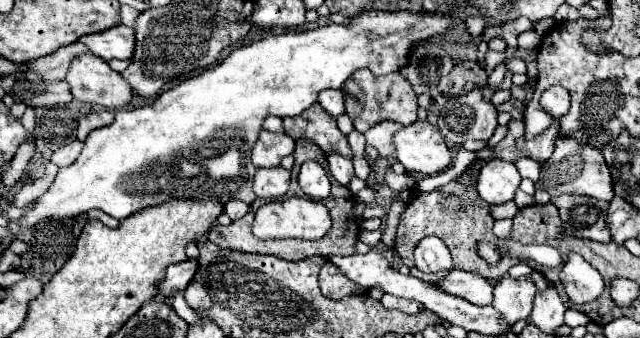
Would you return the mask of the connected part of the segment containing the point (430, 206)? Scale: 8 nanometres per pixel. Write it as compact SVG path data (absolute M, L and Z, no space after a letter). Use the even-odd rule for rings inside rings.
M463 171L457 181L451 181L449 187L443 189L443 193L439 189L431 191L431 193L425 193L425 191L417 191L413 189L411 191L411 201L407 203L405 211L401 213L399 217L399 225L397 225L397 231L395 231L395 251L399 253L399 257L403 259L403 263L413 269L415 267L415 257L413 257L413 251L417 247L417 243L427 237L427 235L437 235L439 239L445 241L445 245L449 247L451 251L451 257L453 257L453 267L455 269L463 269L463 271L471 271L471 273L477 273L485 279L491 279L491 281L497 281L501 279L513 265L519 263L519 259L513 259L509 255L501 255L501 259L491 265L487 263L479 253L477 253L477 243L481 241L489 241L489 243L497 243L491 227L493 227L495 219L491 215L491 205L483 203L483 199L479 199L477 191L475 191L475 177L469 175L469 171ZM447 193L455 193L463 199L463 209L459 211L459 215L447 215L441 211L439 207L439 201L447 195Z

